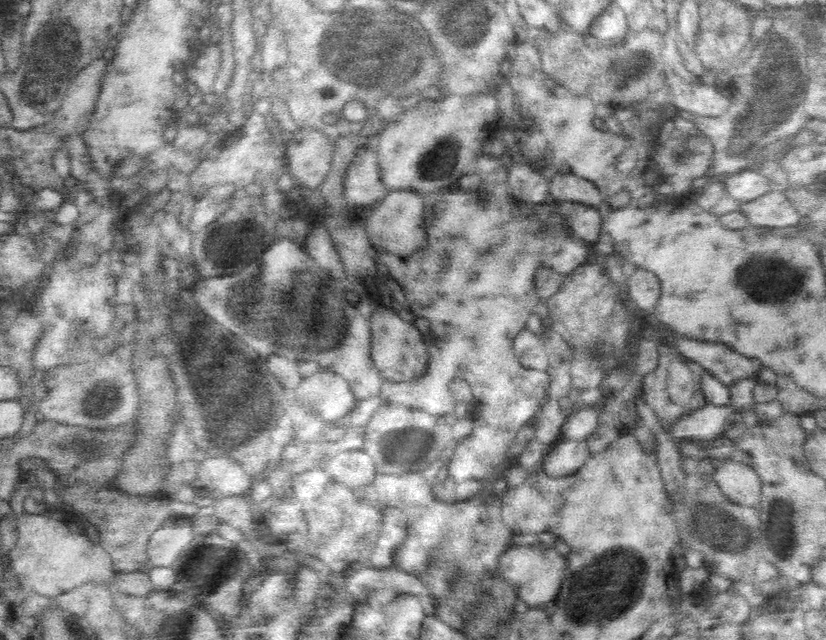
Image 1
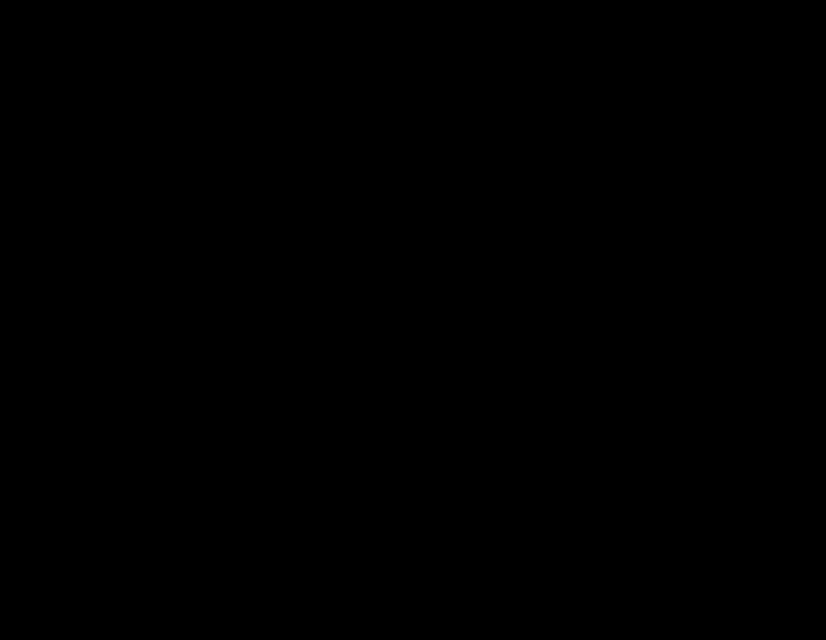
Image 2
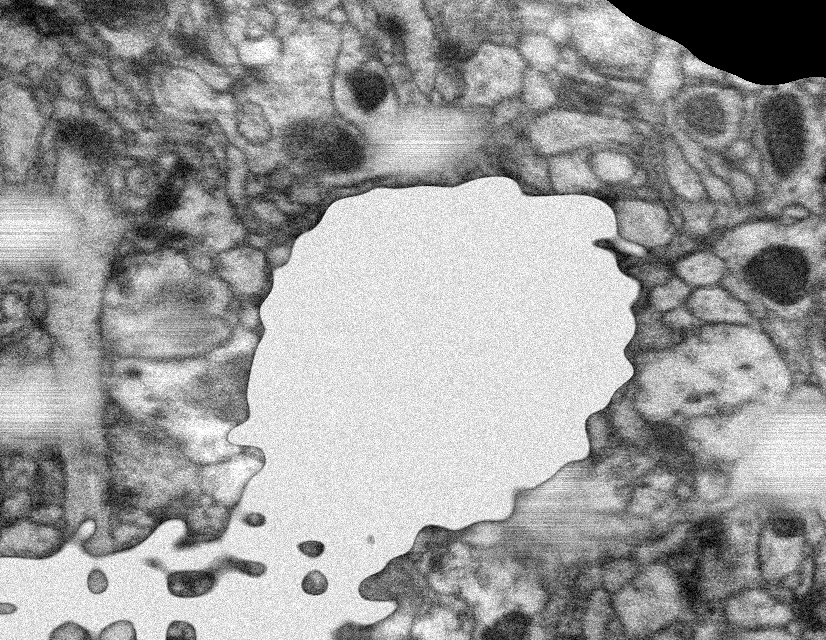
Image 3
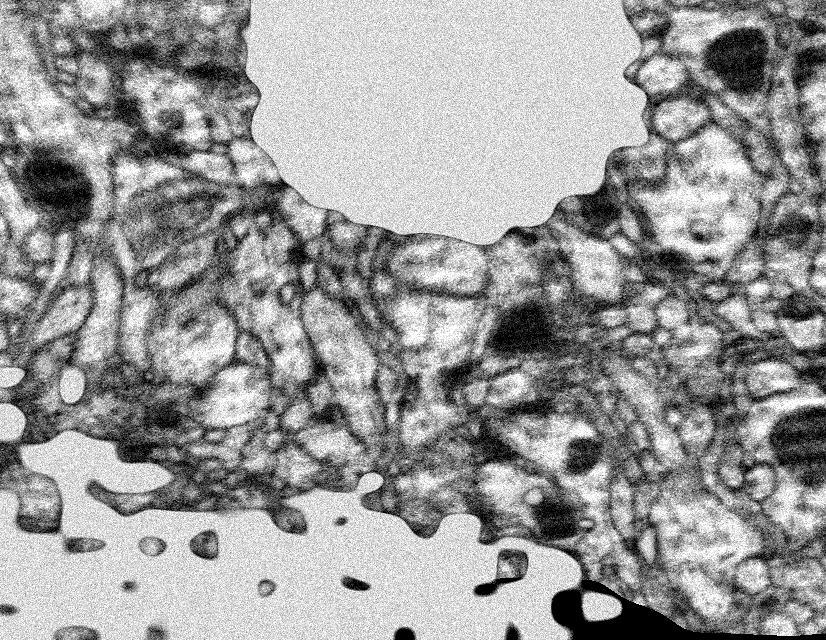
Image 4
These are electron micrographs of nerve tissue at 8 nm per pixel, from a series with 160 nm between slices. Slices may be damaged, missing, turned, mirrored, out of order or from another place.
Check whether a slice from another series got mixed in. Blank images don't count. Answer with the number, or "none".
none

